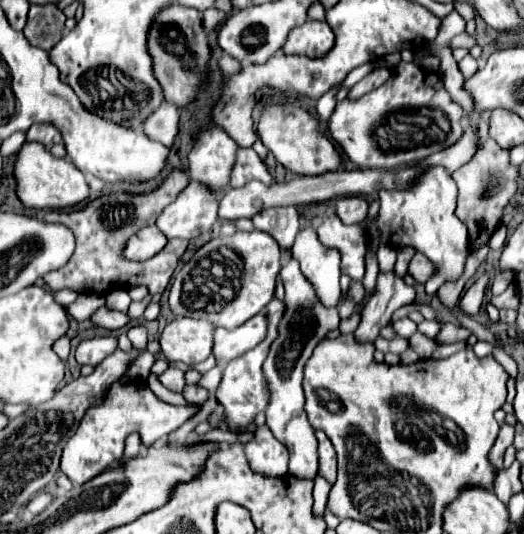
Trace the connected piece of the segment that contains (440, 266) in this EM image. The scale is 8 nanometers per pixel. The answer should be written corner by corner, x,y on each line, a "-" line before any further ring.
425,167
421,175
417,175
413,183
401,191
387,191
381,187
379,203
381,207
377,217
367,221
367,243
373,253
379,243
385,241
385,231
389,233
387,245
403,243
405,247
421,251
437,267
425,283
427,294
436,293
443,283
455,281
461,275
467,259
467,227
455,217
457,185
445,167

